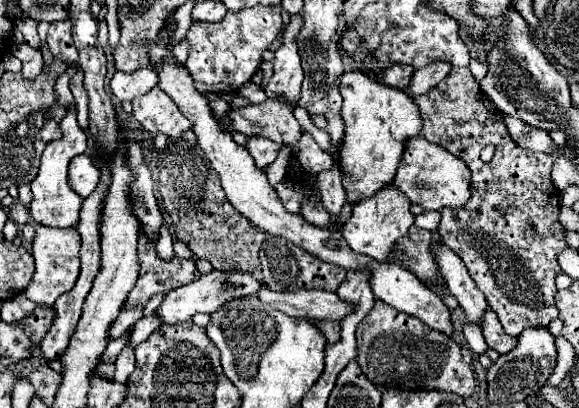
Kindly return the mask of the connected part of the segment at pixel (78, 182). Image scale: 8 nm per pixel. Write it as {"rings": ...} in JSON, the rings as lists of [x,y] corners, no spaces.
{"rings":[[[80,154],[80,156],[72,158],[68,182],[74,192],[78,192],[82,198],[86,198],[88,194],[94,192],[94,188],[98,186],[98,180],[100,180],[100,170],[98,170],[98,166],[94,166],[92,156]]]}

